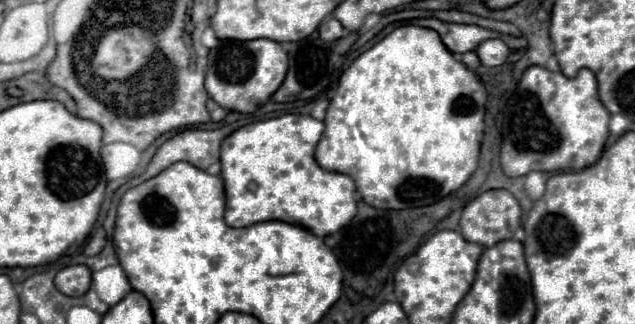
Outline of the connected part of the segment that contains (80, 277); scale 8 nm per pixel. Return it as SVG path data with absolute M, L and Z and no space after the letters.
M83 264L67 266L55 276L55 286L67 296L83 296L91 286L91 270Z

